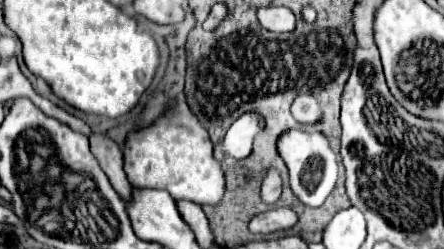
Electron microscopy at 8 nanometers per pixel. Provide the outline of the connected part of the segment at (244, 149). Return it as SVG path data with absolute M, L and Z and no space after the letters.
M244 113L240 115L228 129L224 141L220 145L214 145L214 155L218 161L222 161L224 155L230 155L234 159L244 159L252 151L254 137L262 131L264 119L258 113Z

